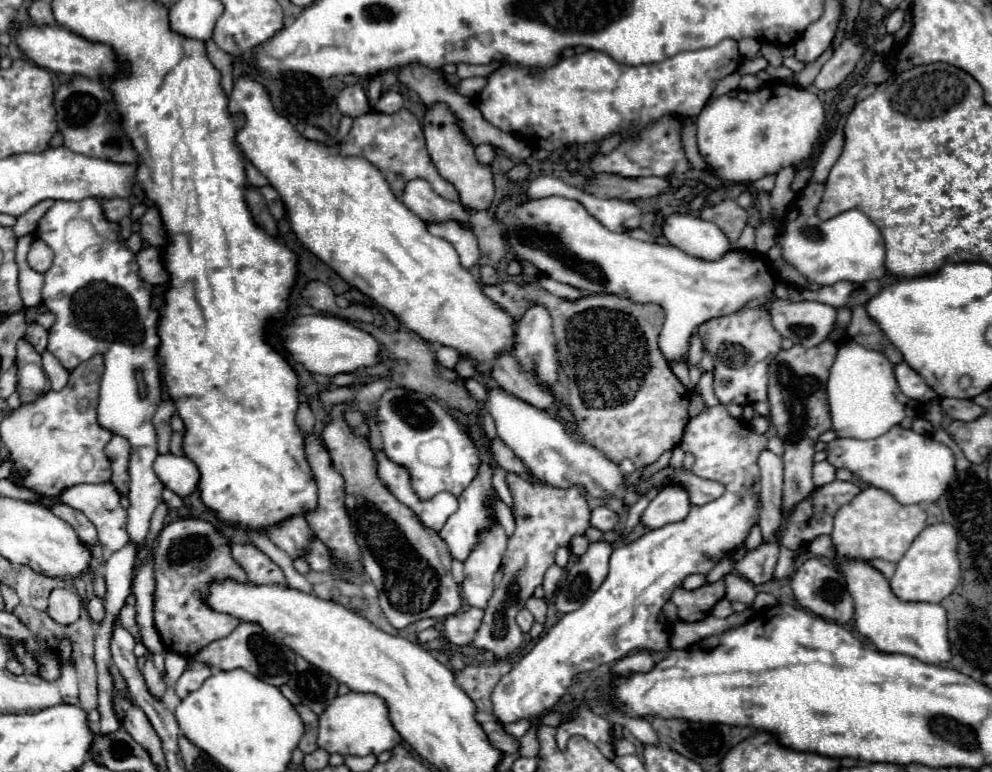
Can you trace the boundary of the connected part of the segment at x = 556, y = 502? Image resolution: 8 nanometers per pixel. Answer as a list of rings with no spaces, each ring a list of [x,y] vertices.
[[[507,473],[507,485],[515,499],[515,533],[509,539],[503,555],[503,579],[495,589],[489,605],[485,607],[483,623],[473,639],[473,645],[483,651],[491,651],[495,659],[507,659],[521,643],[523,633],[515,623],[517,611],[533,595],[535,587],[543,583],[547,567],[555,563],[555,551],[559,545],[569,545],[575,535],[583,535],[589,529],[589,507],[577,487],[555,489],[545,483],[531,483],[515,473]]]

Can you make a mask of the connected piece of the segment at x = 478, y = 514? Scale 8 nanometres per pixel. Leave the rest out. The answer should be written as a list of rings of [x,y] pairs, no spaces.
[[[481,463],[479,465],[479,473],[477,477],[471,481],[471,485],[459,495],[459,509],[447,519],[447,523],[443,525],[443,529],[439,531],[439,535],[445,539],[445,543],[449,545],[449,551],[453,555],[453,559],[465,561],[469,557],[469,553],[477,547],[479,535],[485,529],[493,527],[493,519],[495,519],[495,503],[497,503],[497,491],[491,483],[493,479],[493,469],[489,463]]]

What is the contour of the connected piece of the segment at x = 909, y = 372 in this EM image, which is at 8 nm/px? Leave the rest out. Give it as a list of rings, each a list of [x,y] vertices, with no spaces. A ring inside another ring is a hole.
[[[907,363],[895,365],[895,379],[897,379],[903,395],[907,395],[909,399],[915,399],[915,401],[921,401],[921,403],[937,399],[937,393],[933,389],[929,389],[925,379],[919,373],[915,373]]]

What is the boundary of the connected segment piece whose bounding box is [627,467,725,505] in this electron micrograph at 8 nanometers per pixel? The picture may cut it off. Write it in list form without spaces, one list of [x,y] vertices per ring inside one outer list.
[[[665,467],[663,471],[659,471],[657,475],[653,475],[651,479],[641,479],[641,473],[635,471],[633,475],[627,477],[627,483],[635,483],[639,485],[641,493],[645,493],[647,489],[651,489],[653,485],[659,485],[665,477],[669,477],[673,483],[681,483],[687,491],[689,491],[689,497],[691,497],[691,503],[693,505],[707,505],[709,501],[715,501],[723,495],[723,485],[715,483],[715,481],[709,481],[709,479],[701,479],[697,475],[693,475],[691,471],[687,469],[679,469],[679,471],[673,471],[669,467]]]

